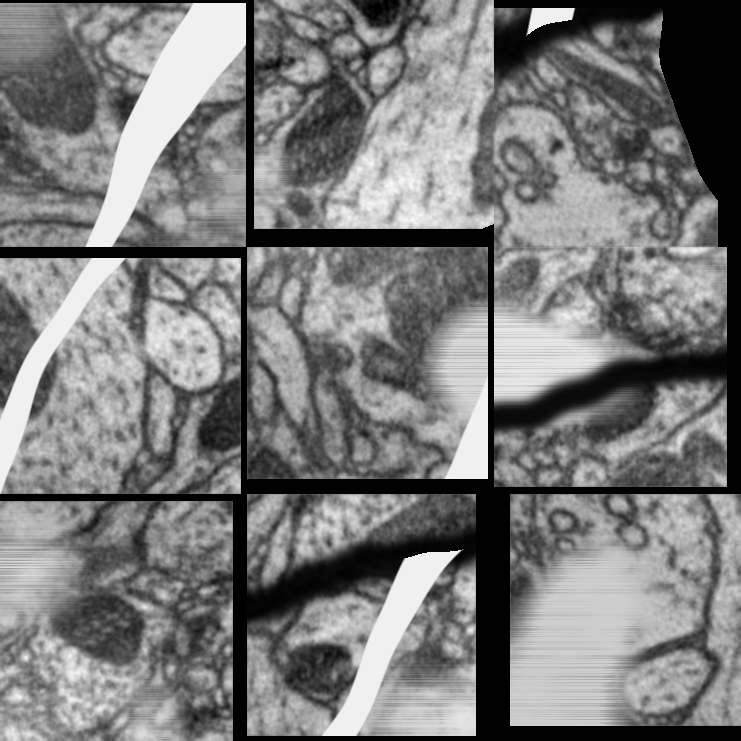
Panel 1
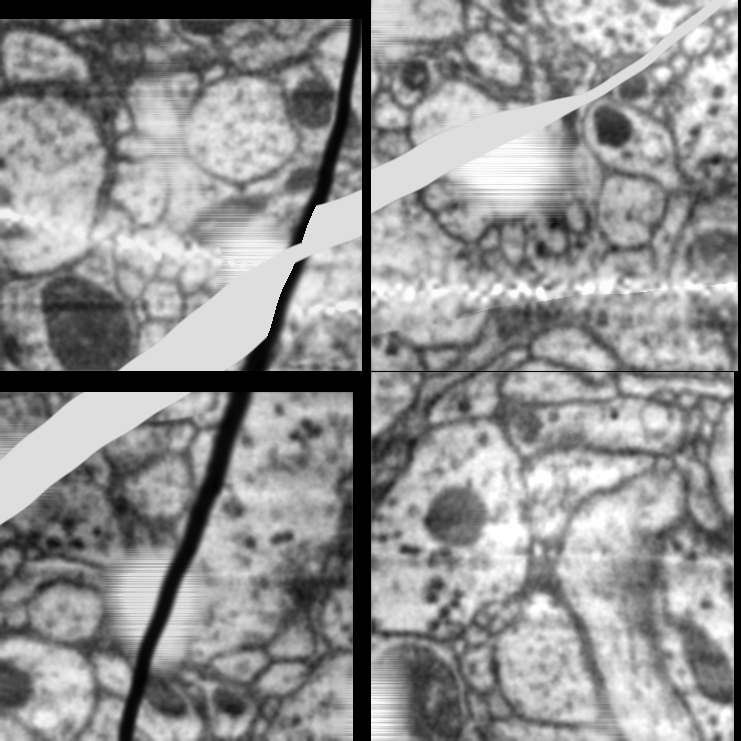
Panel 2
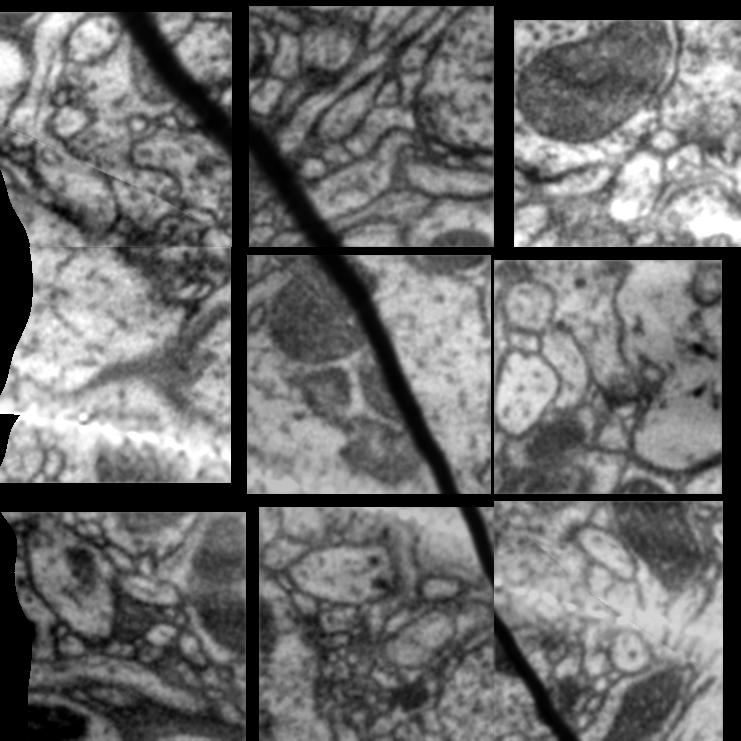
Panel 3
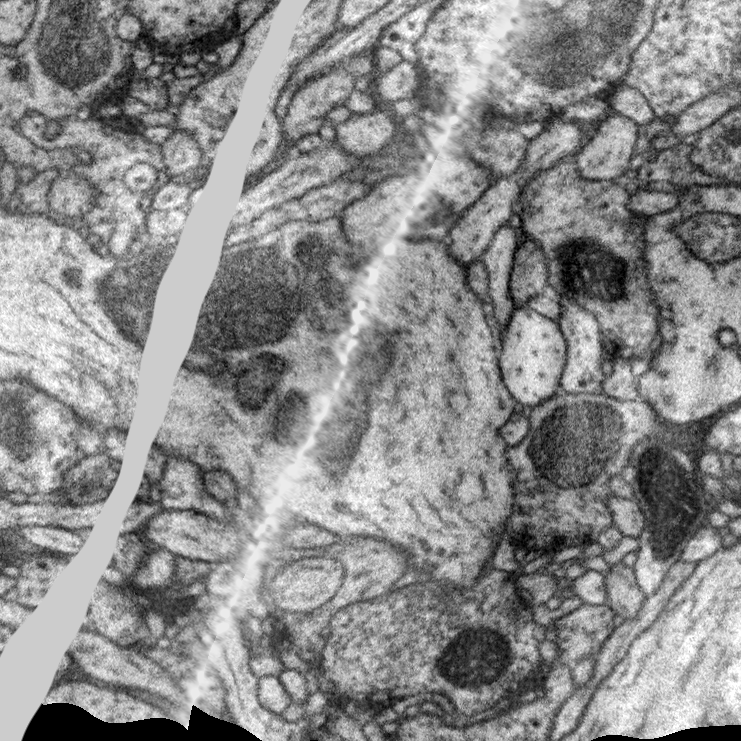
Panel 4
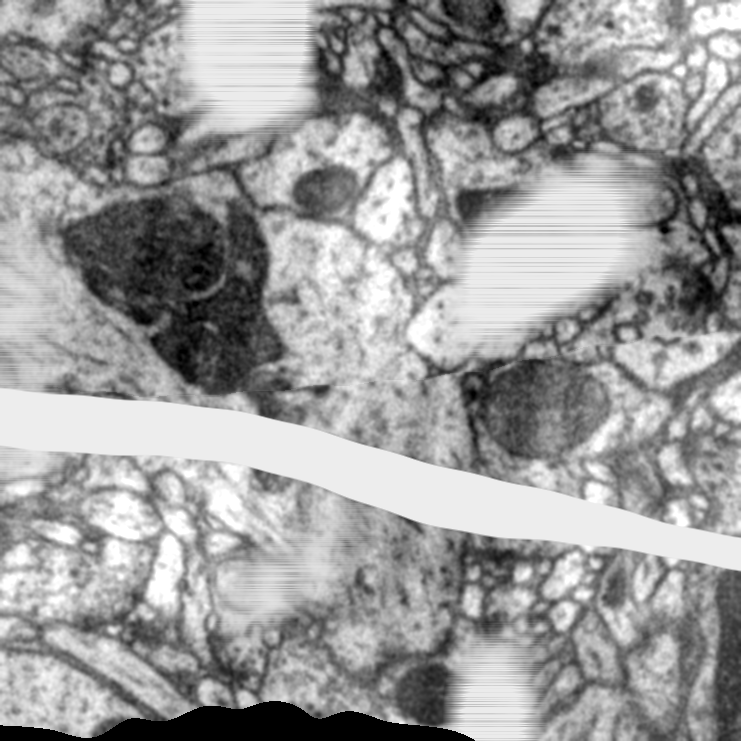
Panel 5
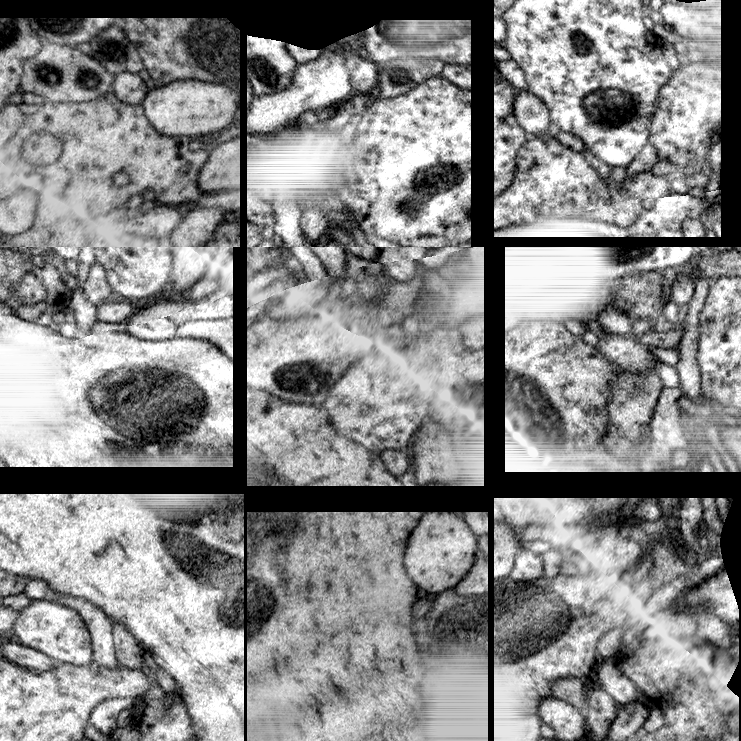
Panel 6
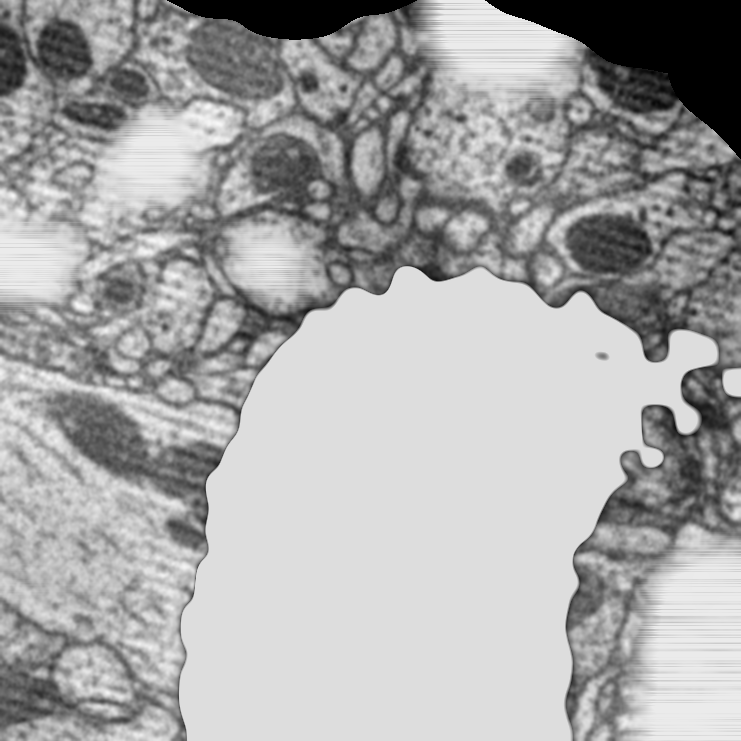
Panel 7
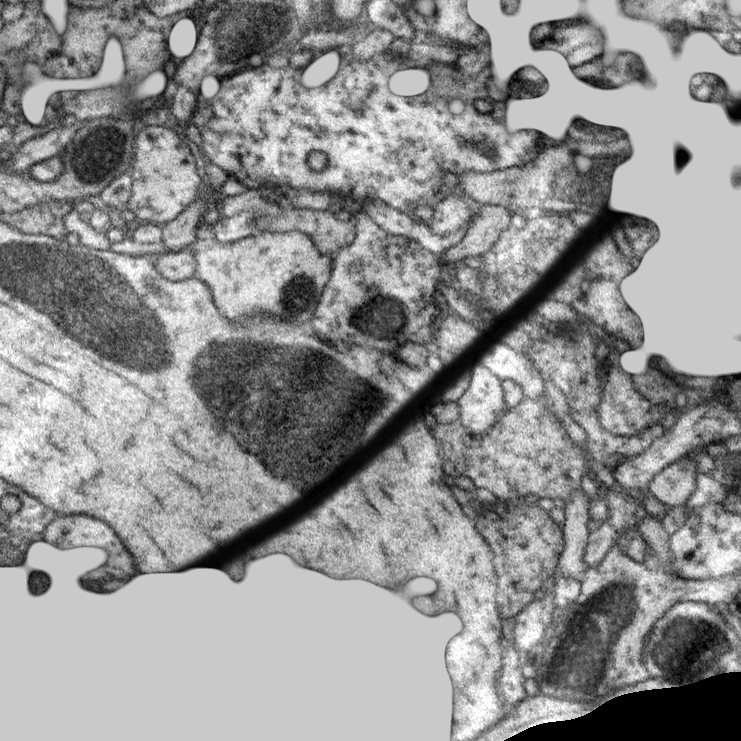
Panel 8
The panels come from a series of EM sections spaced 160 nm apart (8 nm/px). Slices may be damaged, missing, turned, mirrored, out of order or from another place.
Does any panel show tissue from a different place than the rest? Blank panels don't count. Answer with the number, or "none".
2

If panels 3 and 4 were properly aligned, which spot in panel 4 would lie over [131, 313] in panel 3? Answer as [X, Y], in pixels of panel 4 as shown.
[21, 289]

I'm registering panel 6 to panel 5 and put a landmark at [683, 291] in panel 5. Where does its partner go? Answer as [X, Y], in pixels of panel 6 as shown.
[654, 503]

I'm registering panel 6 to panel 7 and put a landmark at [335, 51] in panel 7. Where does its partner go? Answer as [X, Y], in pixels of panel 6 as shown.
[305, 58]

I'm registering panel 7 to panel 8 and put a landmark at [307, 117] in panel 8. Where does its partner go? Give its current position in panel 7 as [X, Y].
[324, 254]

